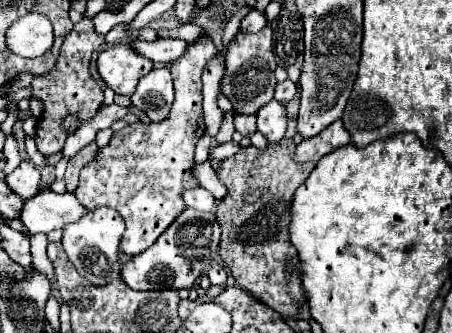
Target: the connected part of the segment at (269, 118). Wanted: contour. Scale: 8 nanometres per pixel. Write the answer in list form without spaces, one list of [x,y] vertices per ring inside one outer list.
[[[269,101],[261,111],[257,111],[257,131],[265,135],[267,141],[281,141],[287,127],[285,107],[279,101]]]

